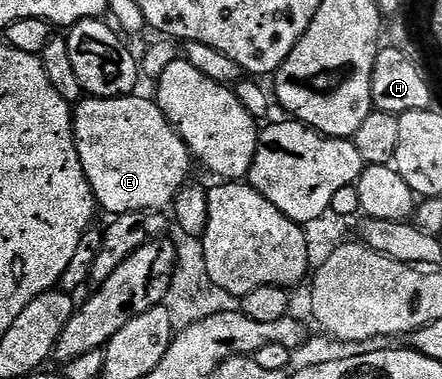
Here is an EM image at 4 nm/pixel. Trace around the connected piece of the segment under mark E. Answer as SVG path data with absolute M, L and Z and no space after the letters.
M131 95L129 97L92 97L73 106L74 146L80 155L84 175L94 192L95 202L110 215L132 211L165 210L173 206L174 196L191 180L192 158L186 140L172 128L157 100Z

